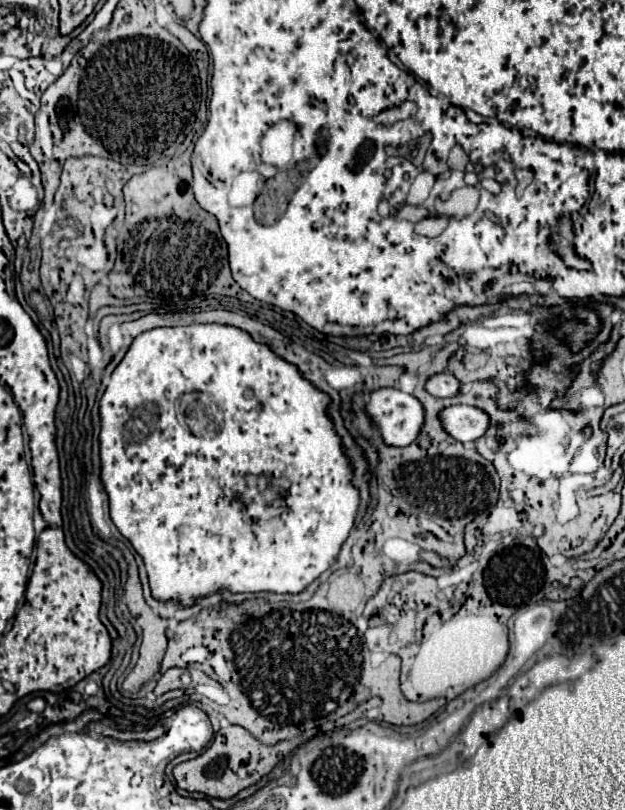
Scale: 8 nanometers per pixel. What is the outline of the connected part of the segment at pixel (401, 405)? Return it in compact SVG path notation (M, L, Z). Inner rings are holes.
M383 387L371 391L369 401L365 403L365 413L379 429L383 443L391 447L413 443L421 431L421 403L413 395L397 389Z

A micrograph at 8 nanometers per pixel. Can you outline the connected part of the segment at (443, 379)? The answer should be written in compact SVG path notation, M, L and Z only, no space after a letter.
M435 373L427 379L425 391L429 391L433 397L453 397L459 391L459 385L451 373Z

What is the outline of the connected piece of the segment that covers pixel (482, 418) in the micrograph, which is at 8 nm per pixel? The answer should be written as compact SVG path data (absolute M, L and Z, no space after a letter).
M449 405L441 409L439 421L443 431L461 443L479 439L489 427L489 417L481 409L469 405Z

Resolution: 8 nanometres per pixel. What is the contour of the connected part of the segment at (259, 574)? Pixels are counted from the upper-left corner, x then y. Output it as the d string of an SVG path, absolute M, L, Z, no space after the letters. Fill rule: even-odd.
M189 325L189 327L157 327L151 331L141 333L131 343L127 355L117 365L117 369L111 375L111 383L105 389L101 397L101 477L105 483L105 489L109 493L109 507L111 507L111 519L117 525L117 529L131 541L135 551L143 557L151 593L157 599L177 599L183 605L189 605L195 597L213 593L217 587L229 587L233 591L273 591L273 593L299 593L303 591L313 579L317 579L337 557L341 543L347 539L353 517L359 507L359 491L351 487L351 465L341 449L341 439L335 435L333 425L329 417L325 415L325 407L329 403L329 397L321 391L317 391L303 375L297 371L295 365L279 359L273 351L269 351L267 345L255 343L249 333L227 327L227 325ZM185 391L207 391L215 397L215 403L223 411L223 429L215 437L195 437L187 427L179 425L175 415L175 399L181 397ZM249 475L255 477L255 481L247 481ZM265 485L273 485L277 489L277 499L269 501L271 507L283 507L283 513L271 517L271 515L259 515L257 503L251 499L249 505L243 501L237 501L235 495L247 495L257 497L259 491Z

